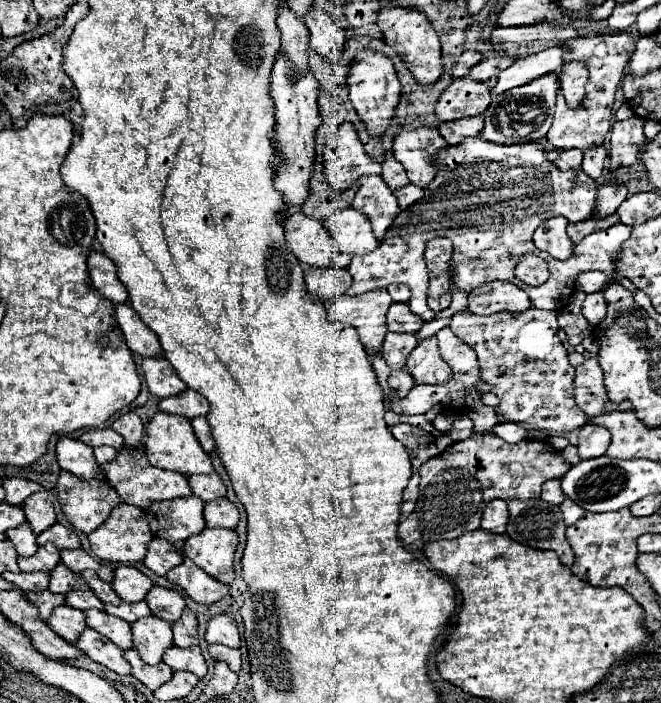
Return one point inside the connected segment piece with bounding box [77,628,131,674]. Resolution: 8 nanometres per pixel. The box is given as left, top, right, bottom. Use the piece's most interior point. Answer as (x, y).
(102, 650)

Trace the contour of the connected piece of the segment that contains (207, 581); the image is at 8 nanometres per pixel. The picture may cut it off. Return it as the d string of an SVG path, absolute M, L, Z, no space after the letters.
M185 554L183 558L185 560L167 574L167 580L181 586L189 594L189 598L193 598L199 604L213 604L229 592L227 584L213 580L205 570L195 566L191 558L187 558Z

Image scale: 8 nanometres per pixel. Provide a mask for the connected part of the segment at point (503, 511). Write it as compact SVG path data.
M491 500L483 512L483 520L481 520L481 528L487 532L495 532L495 534L505 534L505 526L507 526L507 502L505 500Z

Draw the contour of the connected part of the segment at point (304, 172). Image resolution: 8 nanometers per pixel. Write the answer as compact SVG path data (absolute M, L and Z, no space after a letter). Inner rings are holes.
M283 52L277 54L273 72L271 72L271 98L275 102L275 144L279 146L279 154L285 160L285 164L279 168L275 176L275 188L283 194L283 202L287 208L301 206L309 194L309 178L313 172L313 156L315 156L315 130L321 124L321 116L317 110L317 88L319 82L315 82L315 76L311 74L311 68L307 68L303 74L295 76L295 66L287 62L287 56Z

